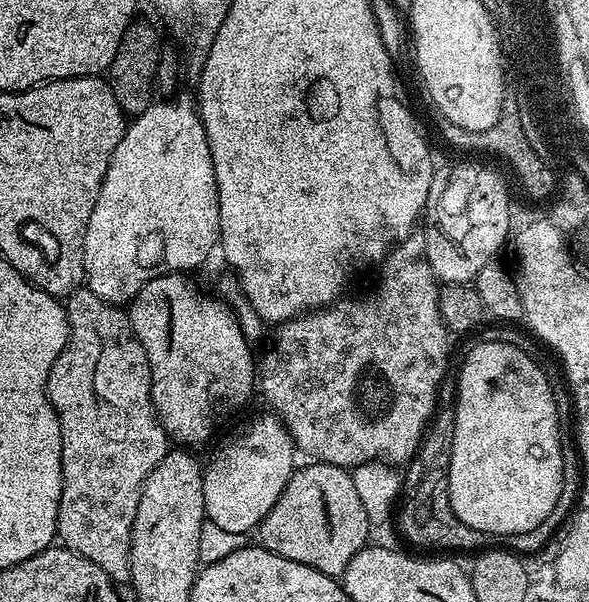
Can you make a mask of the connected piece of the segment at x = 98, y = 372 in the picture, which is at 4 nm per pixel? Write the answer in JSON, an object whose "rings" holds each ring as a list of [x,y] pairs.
{"rings":[[[85,286],[75,287],[74,291],[69,293],[65,297],[64,307],[70,323],[70,337],[60,358],[56,358],[56,362],[52,362],[52,370],[48,374],[46,383],[46,392],[50,395],[50,401],[58,415],[62,435],[62,493],[58,507],[57,539],[71,551],[82,555],[88,562],[100,566],[101,570],[104,570],[104,574],[110,576],[112,581],[126,582],[130,579],[130,539],[132,538],[132,522],[136,518],[136,506],[140,502],[140,494],[148,474],[152,474],[152,470],[156,470],[156,466],[166,457],[168,437],[163,431],[162,425],[158,423],[158,417],[154,414],[154,403],[150,397],[148,358],[144,354],[142,343],[134,337],[129,315],[119,305],[104,302],[104,298],[92,294],[92,290]]]}

